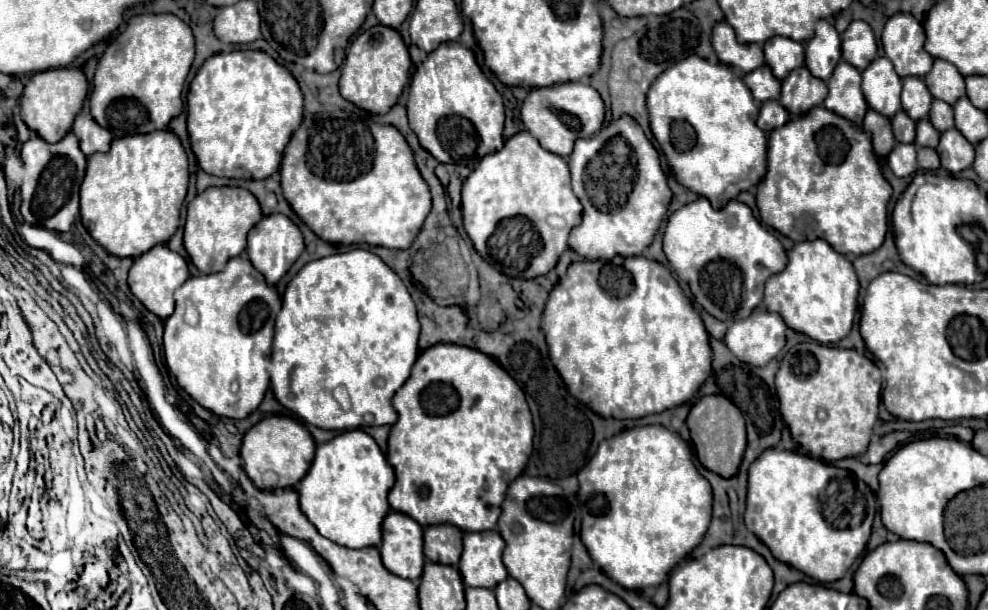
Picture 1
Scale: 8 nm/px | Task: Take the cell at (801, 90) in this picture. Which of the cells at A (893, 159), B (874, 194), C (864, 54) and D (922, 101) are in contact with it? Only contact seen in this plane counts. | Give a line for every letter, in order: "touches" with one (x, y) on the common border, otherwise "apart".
A: apart
B: touches (807, 113)
C: apart
D: apart

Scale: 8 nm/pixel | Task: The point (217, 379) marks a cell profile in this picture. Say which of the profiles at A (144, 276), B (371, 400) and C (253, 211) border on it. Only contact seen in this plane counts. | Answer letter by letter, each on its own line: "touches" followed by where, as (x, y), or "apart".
A: touches (174, 299)
B: touches (268, 380)
C: touches (224, 266)

